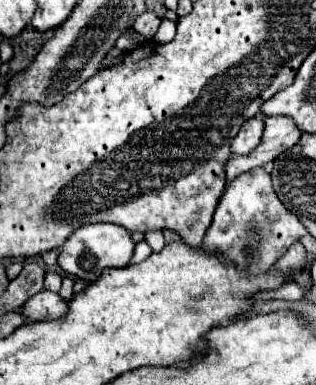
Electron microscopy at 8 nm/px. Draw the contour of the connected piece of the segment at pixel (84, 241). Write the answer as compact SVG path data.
M90 223L82 225L78 231L74 231L64 245L60 247L58 265L64 273L78 277L82 281L96 281L104 269L110 267L126 267L134 251L134 241L130 233L114 223Z

